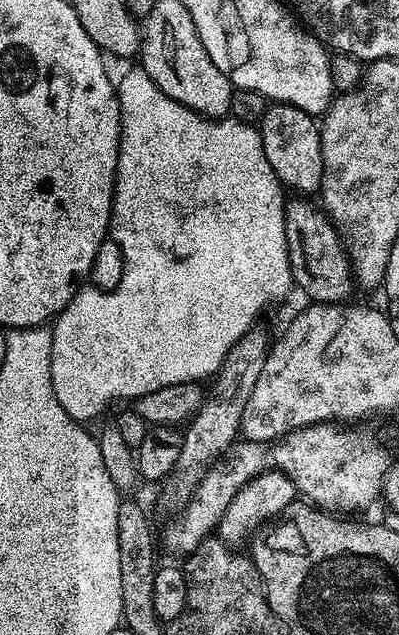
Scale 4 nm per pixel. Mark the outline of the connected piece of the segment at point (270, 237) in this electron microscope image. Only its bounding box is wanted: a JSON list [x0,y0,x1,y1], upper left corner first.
[51,67,294,423]

